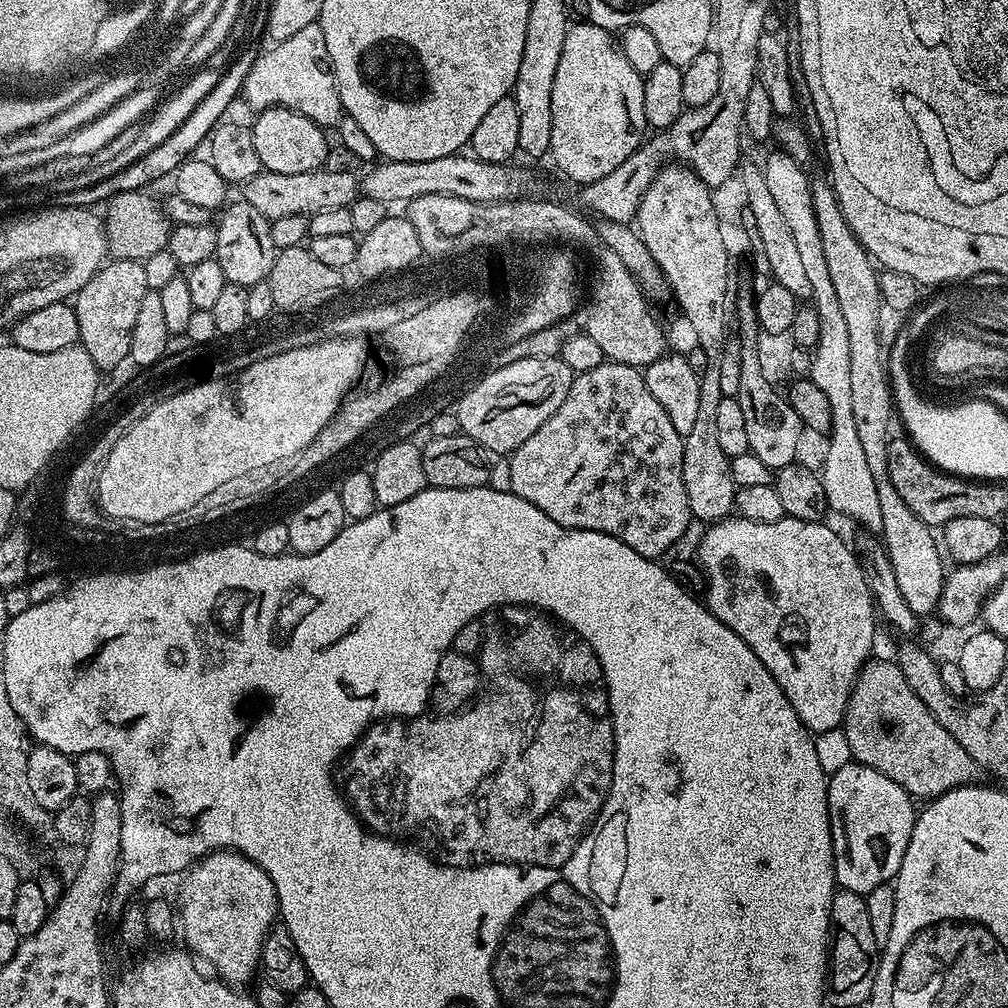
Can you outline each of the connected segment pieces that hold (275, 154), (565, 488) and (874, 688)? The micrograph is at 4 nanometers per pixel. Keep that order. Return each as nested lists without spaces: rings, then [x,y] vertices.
[[[265,108],[257,116],[260,117],[251,121],[250,127],[263,171],[274,174],[306,174],[323,169],[330,147],[330,140],[324,137],[327,136],[325,129],[292,108]]]
[[[605,362],[585,372],[573,375],[572,385],[558,410],[522,442],[507,457],[510,466],[510,486],[512,493],[542,510],[546,518],[554,518],[564,528],[581,528],[582,530],[594,530],[602,534],[610,534],[610,538],[618,538],[618,542],[626,542],[630,550],[638,550],[648,560],[659,561],[666,550],[670,550],[672,543],[680,537],[682,530],[686,530],[688,523],[694,518],[690,510],[690,502],[686,498],[686,486],[682,482],[682,454],[684,453],[684,438],[674,430],[670,418],[666,418],[666,410],[658,406],[658,398],[650,394],[650,390],[644,381],[643,371],[639,368],[631,368],[625,364]]]
[[[869,659],[861,668],[844,712],[842,727],[850,742],[853,761],[892,778],[912,798],[935,798],[967,784],[981,783],[986,776],[984,769],[950,738],[938,718],[926,710],[922,698],[902,678],[899,666],[876,659]]]

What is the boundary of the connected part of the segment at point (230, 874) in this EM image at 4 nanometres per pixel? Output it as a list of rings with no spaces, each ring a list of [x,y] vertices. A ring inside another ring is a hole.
[[[217,850],[203,856],[188,869],[183,880],[180,904],[178,900],[183,943],[201,961],[204,959],[225,984],[244,986],[255,972],[257,975],[264,940],[278,920],[280,899],[274,882],[270,882],[262,866],[246,858],[243,852],[231,850]]]

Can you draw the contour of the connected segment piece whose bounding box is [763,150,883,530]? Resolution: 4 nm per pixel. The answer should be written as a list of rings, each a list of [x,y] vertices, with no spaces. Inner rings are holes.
[[[772,150],[769,156],[768,154],[769,152],[763,161],[766,187],[798,246],[799,256],[802,257],[811,285],[810,300],[820,319],[818,342],[812,352],[810,379],[818,386],[818,390],[822,390],[822,394],[826,394],[832,415],[832,431],[827,437],[828,453],[824,456],[824,468],[822,467],[828,507],[833,513],[841,512],[842,515],[865,524],[868,527],[865,529],[880,530],[883,526],[882,505],[878,502],[874,477],[866,466],[857,426],[854,426],[854,397],[850,395],[850,330],[846,330],[846,318],[842,318],[842,306],[838,306],[838,294],[834,290],[834,282],[830,282],[830,266],[826,266],[826,250],[822,250],[818,218],[814,218],[810,176],[804,173],[805,165],[790,158],[790,154],[779,150]]]

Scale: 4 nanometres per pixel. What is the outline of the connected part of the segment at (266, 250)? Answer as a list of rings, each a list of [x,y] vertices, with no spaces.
[[[229,203],[219,213],[218,223],[215,225],[218,246],[214,258],[218,266],[222,266],[222,274],[226,274],[229,284],[241,284],[243,288],[249,289],[253,284],[267,280],[278,249],[274,246],[274,238],[270,238],[270,222],[267,218],[258,214],[252,204],[239,203]]]

